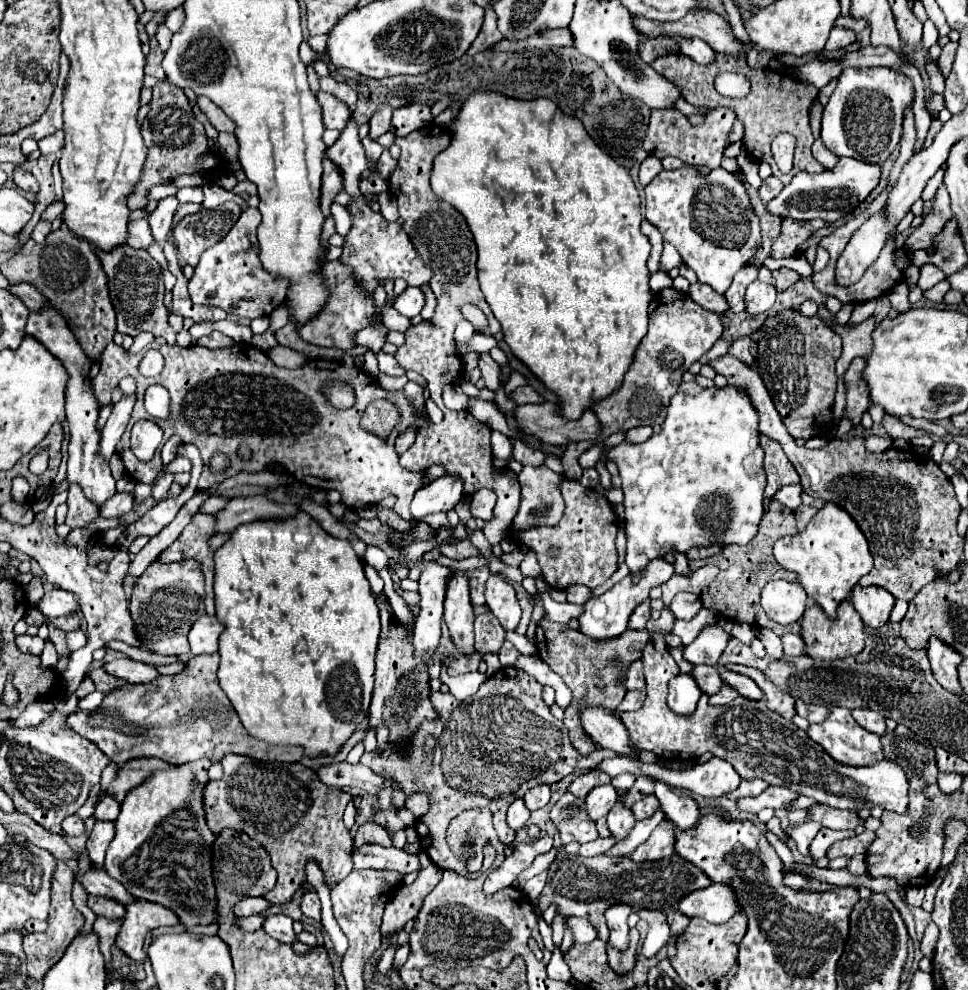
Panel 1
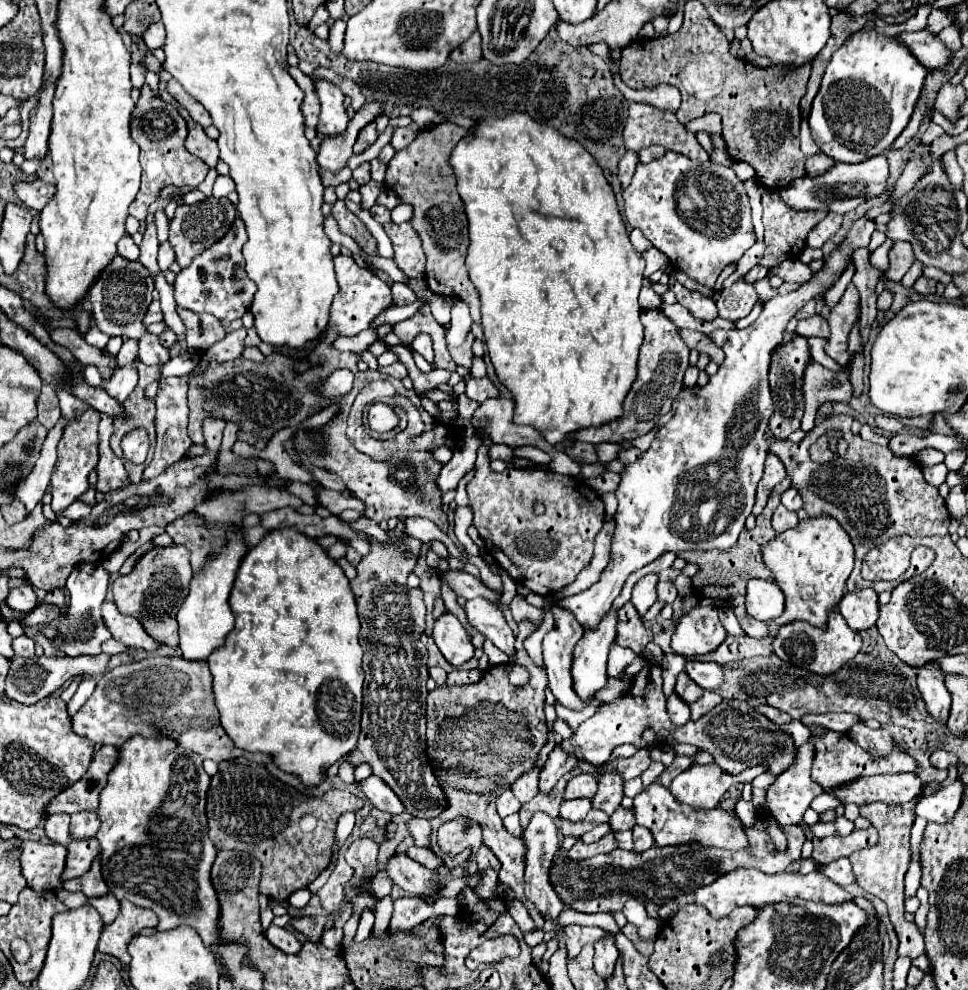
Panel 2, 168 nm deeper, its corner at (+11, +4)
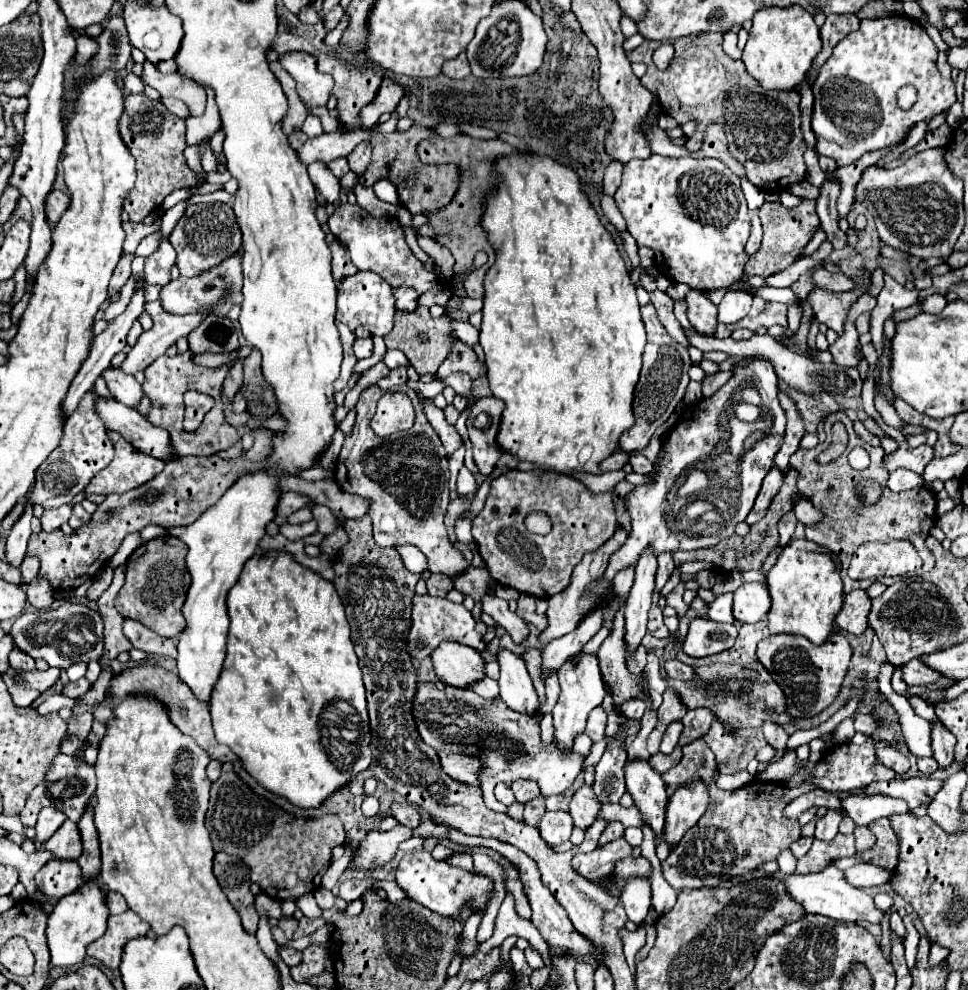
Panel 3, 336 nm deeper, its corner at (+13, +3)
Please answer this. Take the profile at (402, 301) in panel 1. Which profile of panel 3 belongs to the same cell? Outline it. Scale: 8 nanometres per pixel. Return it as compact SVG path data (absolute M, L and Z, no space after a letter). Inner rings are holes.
M395 287L395 289L393 289L393 295L395 295L395 305L397 305L397 309L401 309L401 311L413 311L413 309L417 309L419 293L417 293L415 289Z

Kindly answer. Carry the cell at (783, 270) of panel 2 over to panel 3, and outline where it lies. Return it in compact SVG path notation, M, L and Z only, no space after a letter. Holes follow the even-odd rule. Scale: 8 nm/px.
M817 269L811 273L813 285L825 291L851 291L853 283L843 273L829 273L825 269Z

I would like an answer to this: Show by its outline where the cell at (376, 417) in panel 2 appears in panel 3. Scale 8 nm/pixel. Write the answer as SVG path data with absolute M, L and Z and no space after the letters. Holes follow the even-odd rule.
M387 391L377 405L377 413L371 419L371 429L379 437L405 431L413 425L415 411L411 399L401 391Z

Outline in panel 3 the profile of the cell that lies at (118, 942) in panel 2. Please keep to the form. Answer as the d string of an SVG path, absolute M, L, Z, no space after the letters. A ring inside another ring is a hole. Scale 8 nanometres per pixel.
M131 909L121 915L111 915L105 935L87 947L87 955L95 957L97 961L105 963L111 969L119 969L121 951L125 943L135 937L147 935L147 931L149 931L149 925L141 921L139 915L133 913Z

